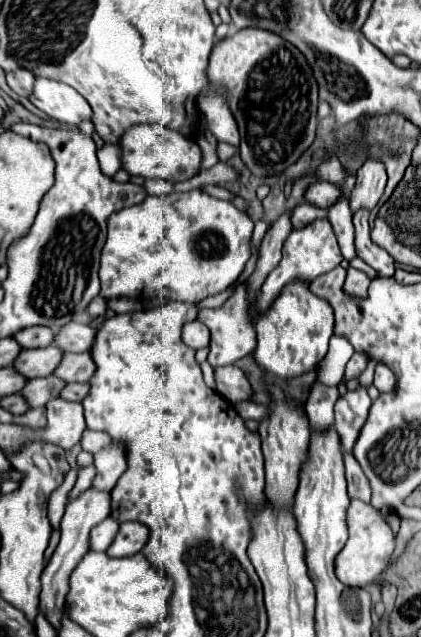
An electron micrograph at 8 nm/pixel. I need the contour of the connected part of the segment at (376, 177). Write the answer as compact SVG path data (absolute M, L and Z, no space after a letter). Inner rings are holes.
M366 161L356 171L356 187L350 193L350 209L356 213L358 209L374 209L378 199L384 193L386 171L380 161Z

